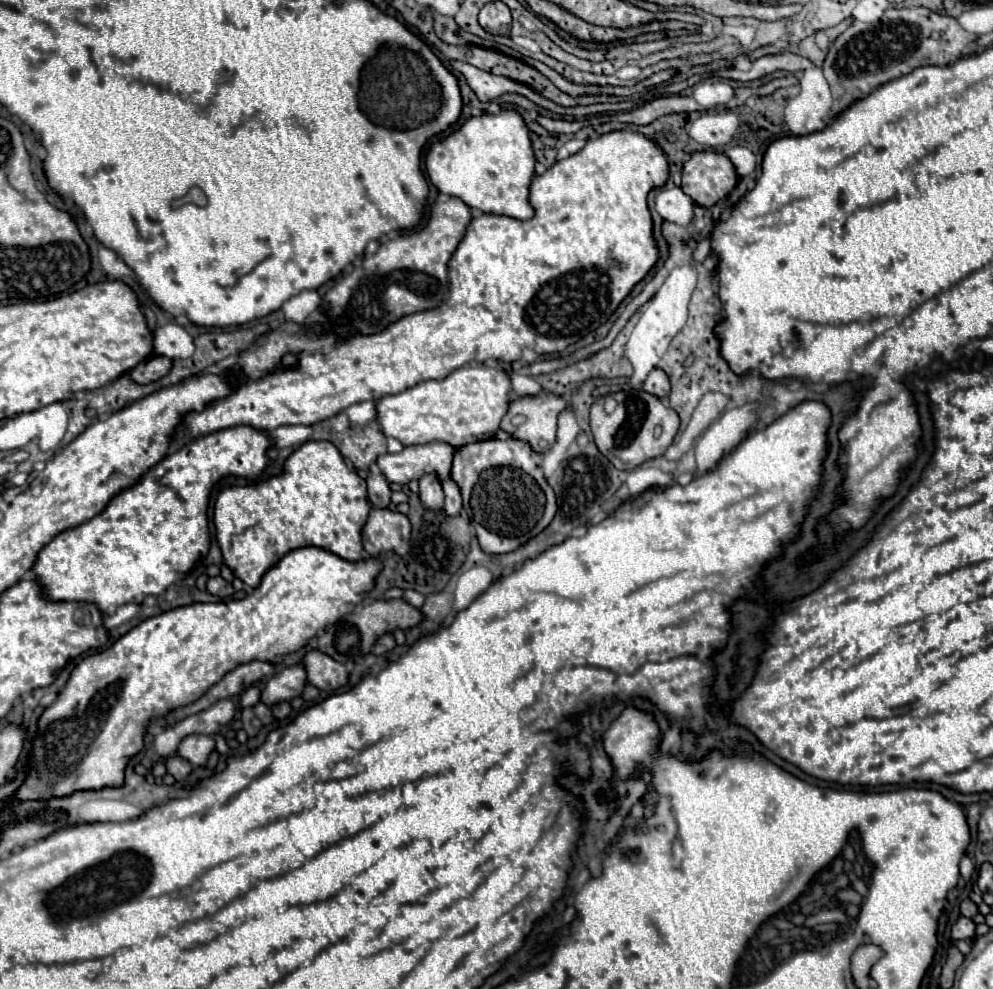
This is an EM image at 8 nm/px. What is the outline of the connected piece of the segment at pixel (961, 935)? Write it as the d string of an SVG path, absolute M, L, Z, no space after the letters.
M960 917L954 927L952 927L952 939L964 939L964 941L970 941L974 939L974 931L976 931L976 925L972 919L968 917Z

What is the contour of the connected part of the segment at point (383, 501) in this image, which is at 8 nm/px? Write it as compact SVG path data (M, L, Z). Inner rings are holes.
M368 473L366 487L368 487L368 503L372 507L388 507L390 505L392 491L388 487L388 481L380 473Z

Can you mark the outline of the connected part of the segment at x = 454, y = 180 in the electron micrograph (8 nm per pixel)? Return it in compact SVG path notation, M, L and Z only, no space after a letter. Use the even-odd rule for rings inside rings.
M516 109L470 117L448 137L432 143L426 153L426 173L438 191L458 197L482 213L506 215L520 221L534 215L528 203L534 163L530 131Z

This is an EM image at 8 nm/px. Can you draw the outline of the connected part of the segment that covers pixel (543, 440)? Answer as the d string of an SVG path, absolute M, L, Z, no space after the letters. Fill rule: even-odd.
M542 391L538 395L528 397L514 397L510 399L508 413L504 415L500 429L510 433L514 439L526 441L532 451L546 453L556 443L556 427L558 427L558 415L566 409L566 399L562 395ZM522 403L522 409L516 405ZM522 415L524 423L514 425L512 417Z

